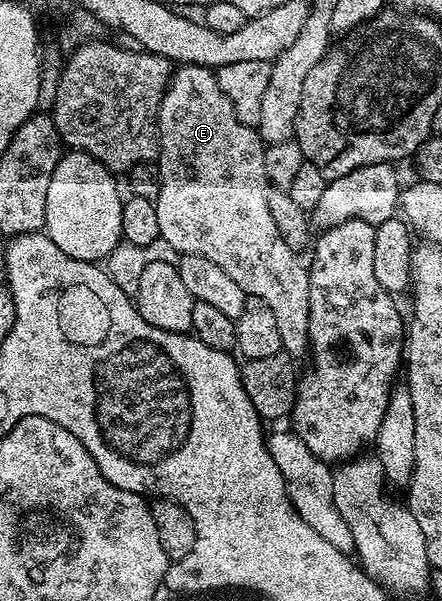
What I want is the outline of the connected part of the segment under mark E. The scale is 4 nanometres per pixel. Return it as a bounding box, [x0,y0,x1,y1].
[155,63,310,357]

